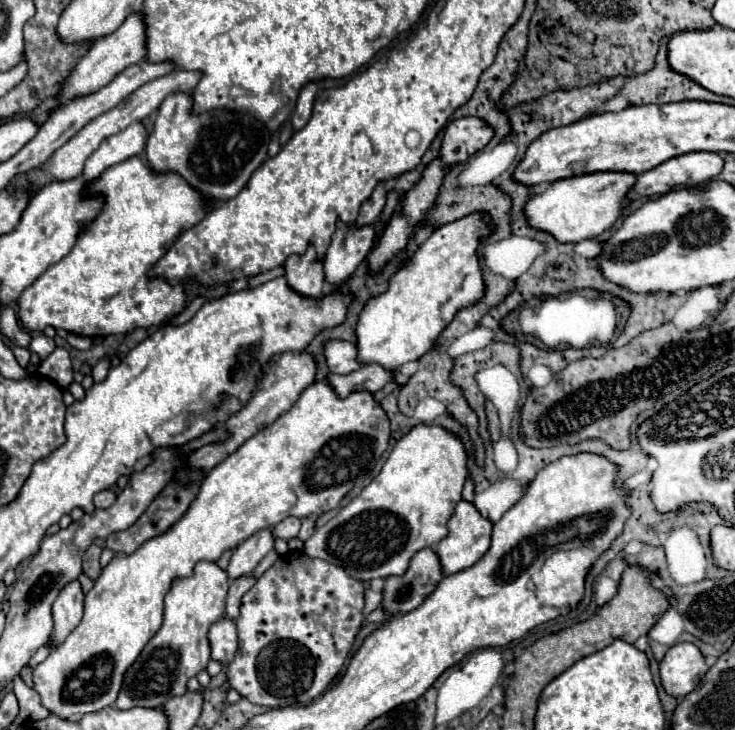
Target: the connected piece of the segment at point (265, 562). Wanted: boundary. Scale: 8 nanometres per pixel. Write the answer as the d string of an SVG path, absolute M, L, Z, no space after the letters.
M271 550L271 552L257 564L257 568L251 572L251 576L253 576L253 578L259 578L259 576L261 576L261 574L263 574L263 572L265 572L277 558L279 558L279 554L277 554L275 550Z

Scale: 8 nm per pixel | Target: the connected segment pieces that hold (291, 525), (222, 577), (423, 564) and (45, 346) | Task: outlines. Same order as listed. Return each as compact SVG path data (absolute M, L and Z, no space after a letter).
M289 516L287 520L281 520L275 528L271 528L271 534L273 534L273 538L291 540L291 538L295 538L299 534L299 526L301 526L301 520Z
M197 562L193 568L193 574L187 578L173 580L169 592L165 594L165 616L159 632L149 640L149 644L143 648L139 658L133 662L133 666L123 676L123 686L119 690L119 696L115 700L117 710L129 710L135 706L141 708L161 708L165 700L173 696L183 696L187 692L187 680L197 676L201 670L209 664L209 644L207 644L207 630L213 622L221 620L225 616L223 604L229 588L229 576L225 570L221 570L217 564L211 562Z
M423 548L411 558L409 570L403 576L385 578L381 608L389 616L411 612L423 604L441 578L443 572L437 554L431 548Z
M37 334L37 336L33 336L33 340L29 344L29 350L35 352L43 362L55 350L55 342L51 338L47 338L45 334Z

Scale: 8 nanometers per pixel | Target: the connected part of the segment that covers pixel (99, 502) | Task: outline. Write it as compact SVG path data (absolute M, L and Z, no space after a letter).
M101 490L95 498L93 498L93 502L95 502L95 508L109 508L113 502L115 502L115 494L111 492L111 490Z

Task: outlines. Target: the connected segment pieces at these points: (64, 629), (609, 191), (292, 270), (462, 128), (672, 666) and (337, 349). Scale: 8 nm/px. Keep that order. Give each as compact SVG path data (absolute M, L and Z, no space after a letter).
M71 582L67 584L67 588L63 588L57 596L57 600L53 602L53 632L49 636L49 648L53 650L55 646L63 644L63 640L67 638L67 634L79 624L83 616L83 592L79 582Z
M595 172L557 180L545 192L533 194L527 200L523 206L525 220L531 228L549 232L557 242L563 244L577 244L585 238L595 238L611 228L619 218L621 206L625 204L623 192L631 188L631 180L635 180L635 174L627 172Z
M309 246L309 250L299 256L293 254L285 260L283 268L285 268L285 278L287 278L287 286L291 290L295 290L297 294L317 300L323 296L323 262L317 260L313 246Z
M475 118L455 120L445 130L441 156L443 160L447 160L447 164L463 162L477 150L485 148L491 138L493 132L491 128L487 128L487 124L483 124L483 120L475 120Z
M691 642L675 644L661 660L661 684L669 696L687 696L707 672L705 658Z
M327 340L323 344L327 368L333 374L351 374L353 370L359 368L355 364L355 344L345 342L345 340Z

